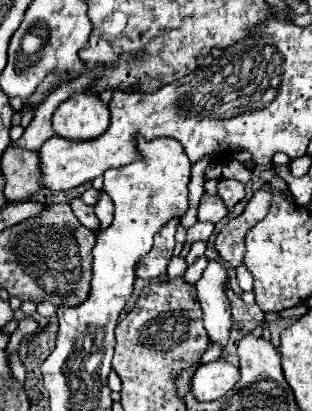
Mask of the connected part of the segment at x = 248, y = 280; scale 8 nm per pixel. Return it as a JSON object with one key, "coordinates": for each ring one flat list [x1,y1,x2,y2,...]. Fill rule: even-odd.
{"coordinates":[[242,264,240,268,236,268,236,278,238,282,240,282,240,288,244,292,252,292,253,291,253,277,250,272,248,272,248,268]]}

